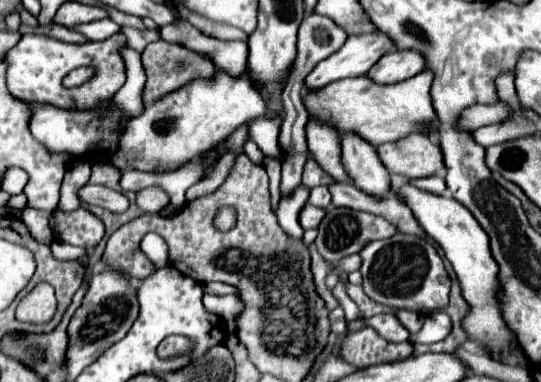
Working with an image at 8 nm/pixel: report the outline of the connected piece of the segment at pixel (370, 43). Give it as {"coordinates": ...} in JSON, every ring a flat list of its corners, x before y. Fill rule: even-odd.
{"coordinates":[[381,32,379,36,349,36,339,52,333,52,311,70,305,78,305,88,317,90,343,78,365,76,369,68,389,50,393,50,391,40,387,40]]}

